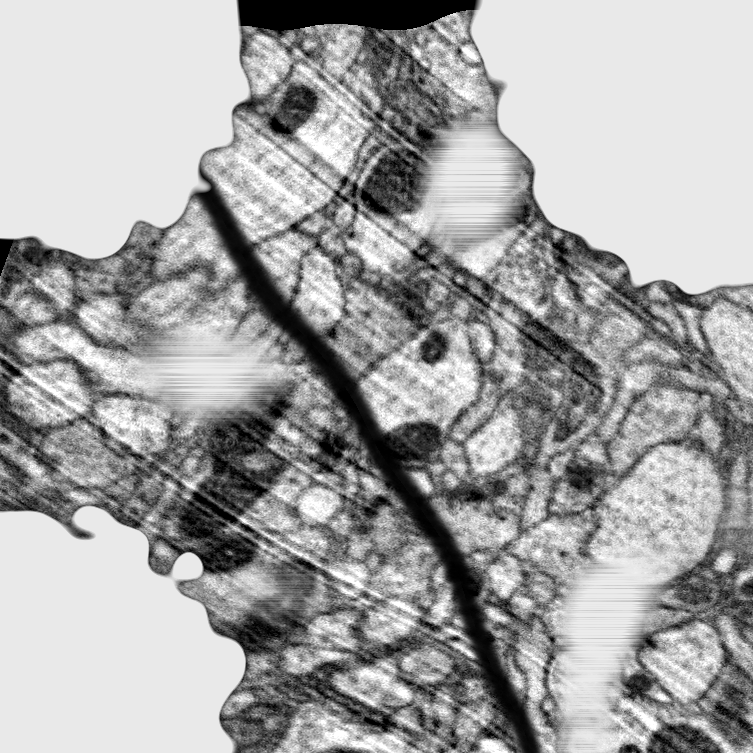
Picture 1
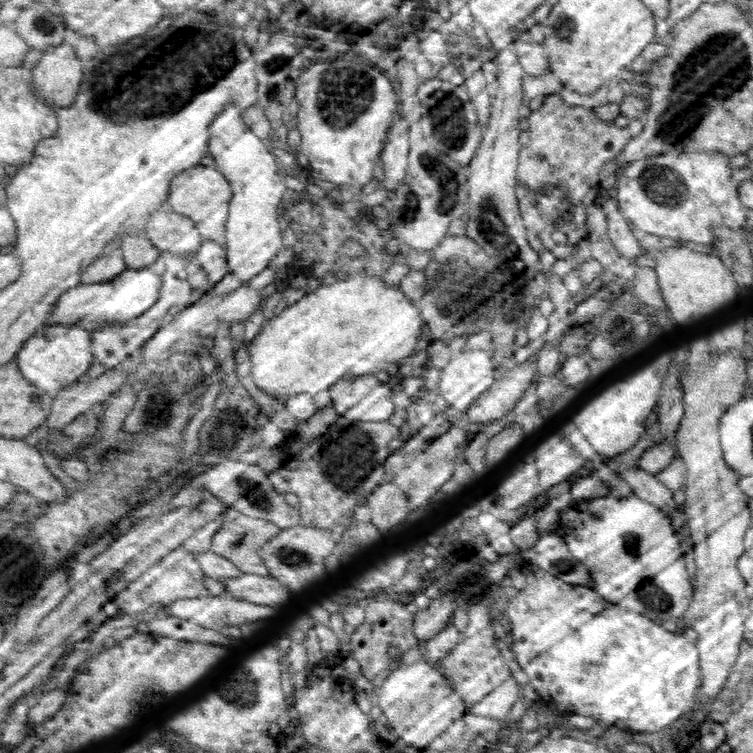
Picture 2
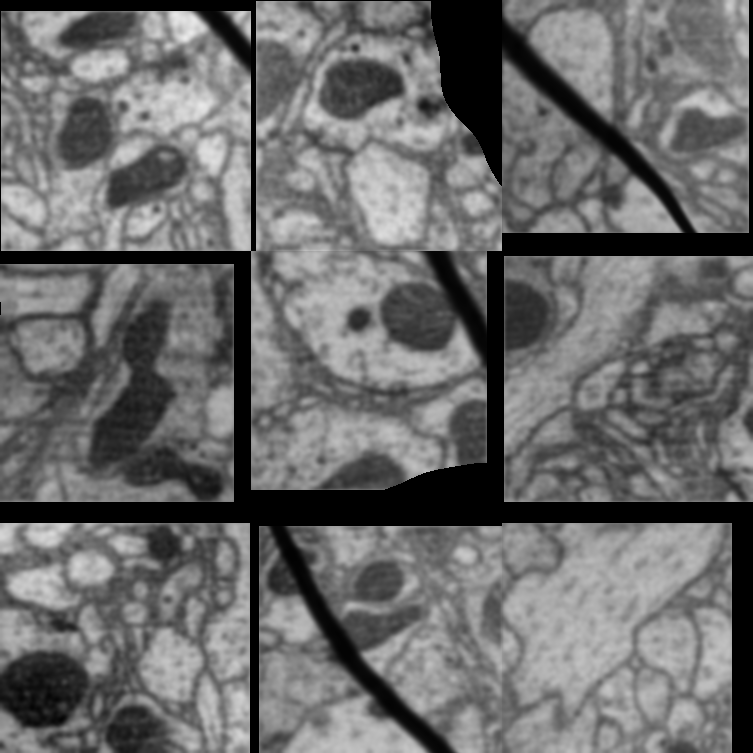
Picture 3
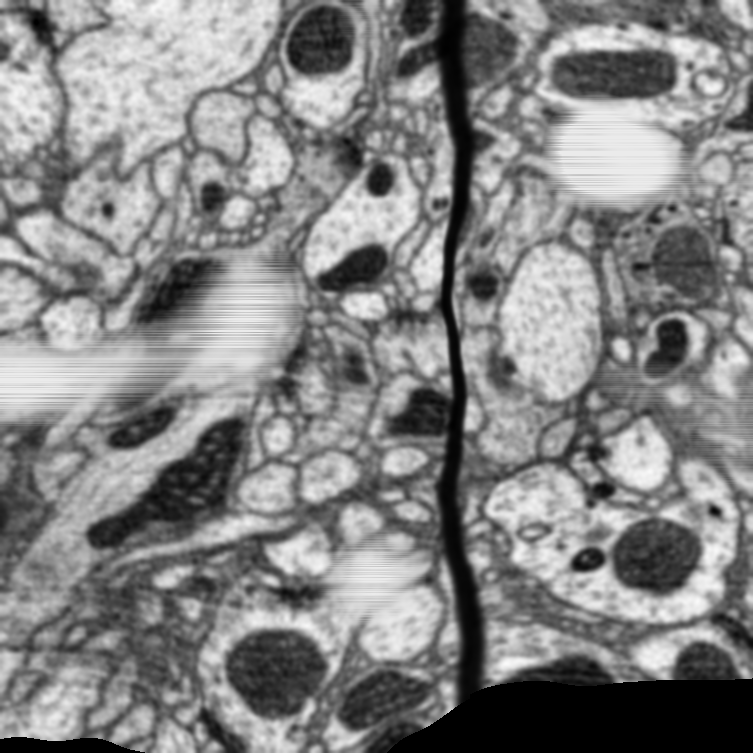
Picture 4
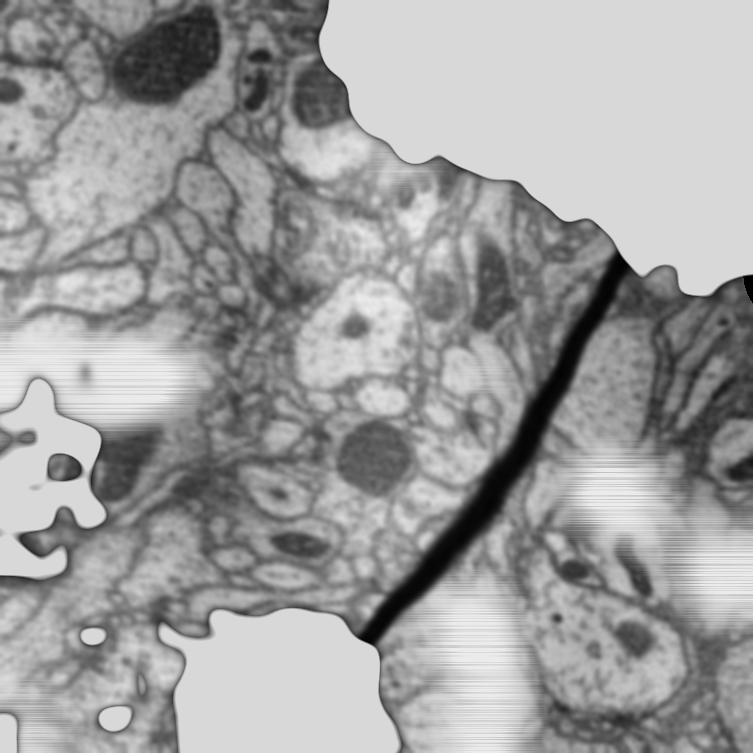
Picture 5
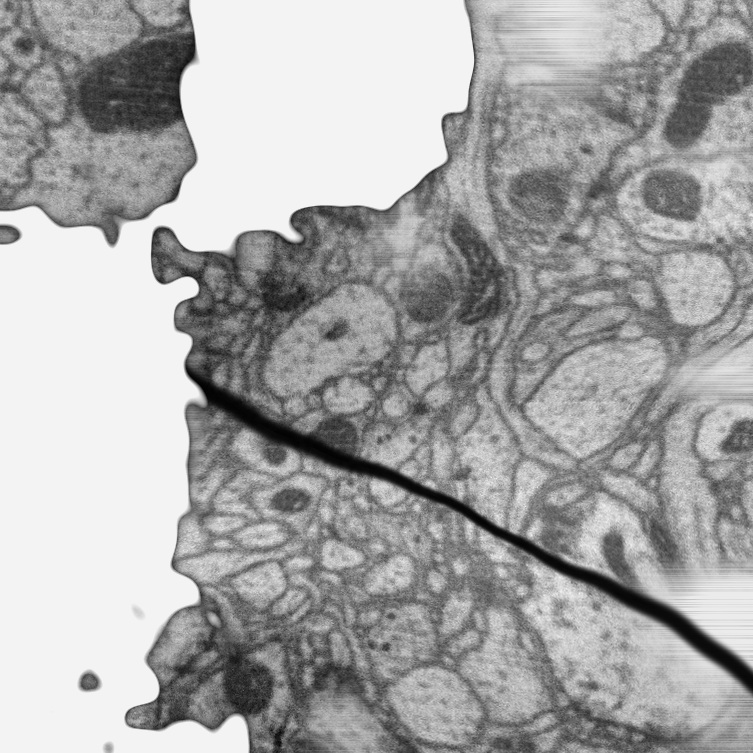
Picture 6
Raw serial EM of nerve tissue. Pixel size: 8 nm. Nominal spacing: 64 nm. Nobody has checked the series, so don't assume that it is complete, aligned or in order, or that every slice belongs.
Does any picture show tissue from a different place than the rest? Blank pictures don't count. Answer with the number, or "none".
none

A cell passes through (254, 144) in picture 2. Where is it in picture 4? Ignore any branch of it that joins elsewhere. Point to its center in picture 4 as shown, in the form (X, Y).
(270, 164)

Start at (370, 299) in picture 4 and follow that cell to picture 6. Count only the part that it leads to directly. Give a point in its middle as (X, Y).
(347, 395)

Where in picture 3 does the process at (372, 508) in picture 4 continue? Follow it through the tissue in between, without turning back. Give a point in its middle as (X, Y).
(89, 569)

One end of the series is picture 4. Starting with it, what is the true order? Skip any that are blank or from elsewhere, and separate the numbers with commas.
4, 1, 3, 5, 6, 2

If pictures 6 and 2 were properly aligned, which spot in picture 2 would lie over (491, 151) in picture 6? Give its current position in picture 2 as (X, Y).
(515, 159)

